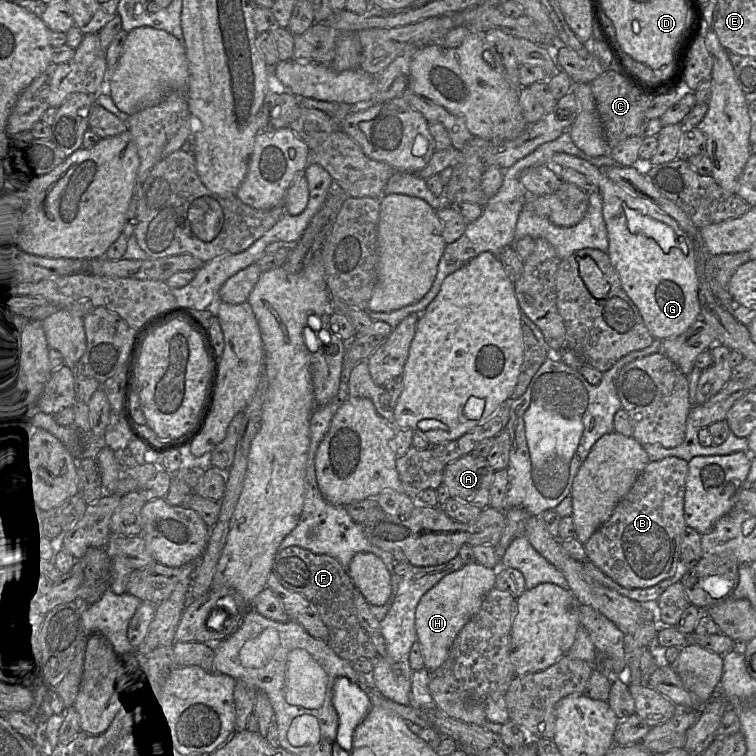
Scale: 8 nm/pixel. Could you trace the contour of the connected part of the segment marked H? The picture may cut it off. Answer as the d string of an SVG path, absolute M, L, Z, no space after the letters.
M478 562L444 576L420 599L415 613L415 628L421 645L424 668L429 673L438 669L448 658L451 646L461 629L480 611L488 592L495 587L497 569Z

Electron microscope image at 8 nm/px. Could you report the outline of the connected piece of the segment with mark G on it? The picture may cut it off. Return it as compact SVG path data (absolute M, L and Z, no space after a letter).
M556 153L551 159L554 169L571 168L589 177L598 187L603 200L603 218L608 234L608 256L615 267L621 285L638 308L650 334L659 340L677 337L685 333L700 317L698 300L699 277L697 274L697 247L694 240L682 230L678 222L658 209L654 204L632 195L623 187L610 180L604 169L566 153Z

